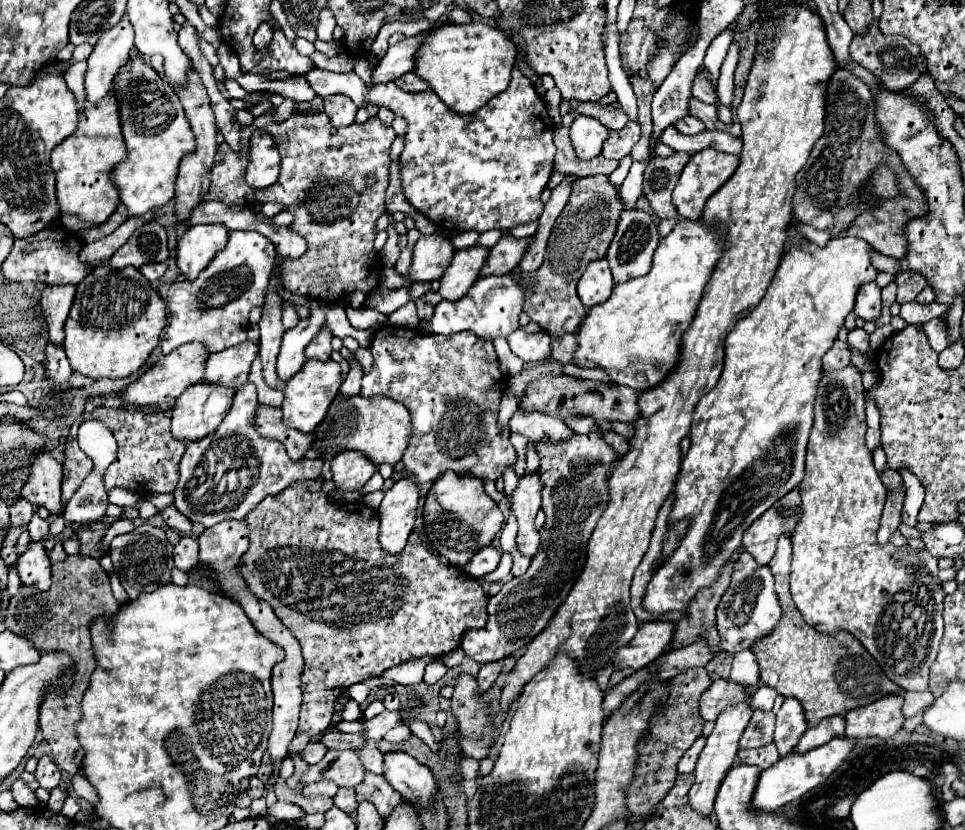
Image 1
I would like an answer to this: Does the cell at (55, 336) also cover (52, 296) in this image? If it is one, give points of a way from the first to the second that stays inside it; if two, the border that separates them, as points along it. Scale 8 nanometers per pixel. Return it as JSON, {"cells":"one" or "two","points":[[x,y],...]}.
{"cells":"one","points":[[54,316]]}

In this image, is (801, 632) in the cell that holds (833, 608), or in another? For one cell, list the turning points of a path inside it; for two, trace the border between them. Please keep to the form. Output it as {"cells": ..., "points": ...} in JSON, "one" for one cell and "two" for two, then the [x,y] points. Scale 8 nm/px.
{"cells":"two","points":[[791,572],[790,592],[803,619],[811,627],[815,627],[817,631],[824,634],[835,634],[840,630],[848,631],[868,651]]}

